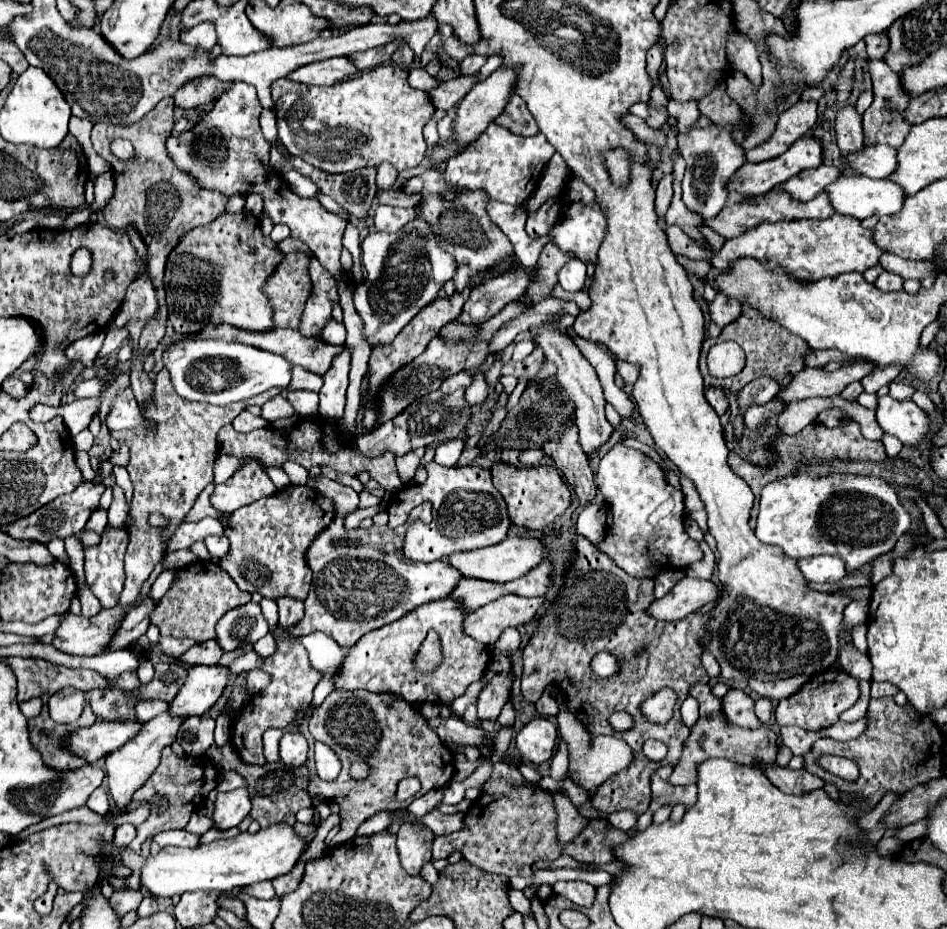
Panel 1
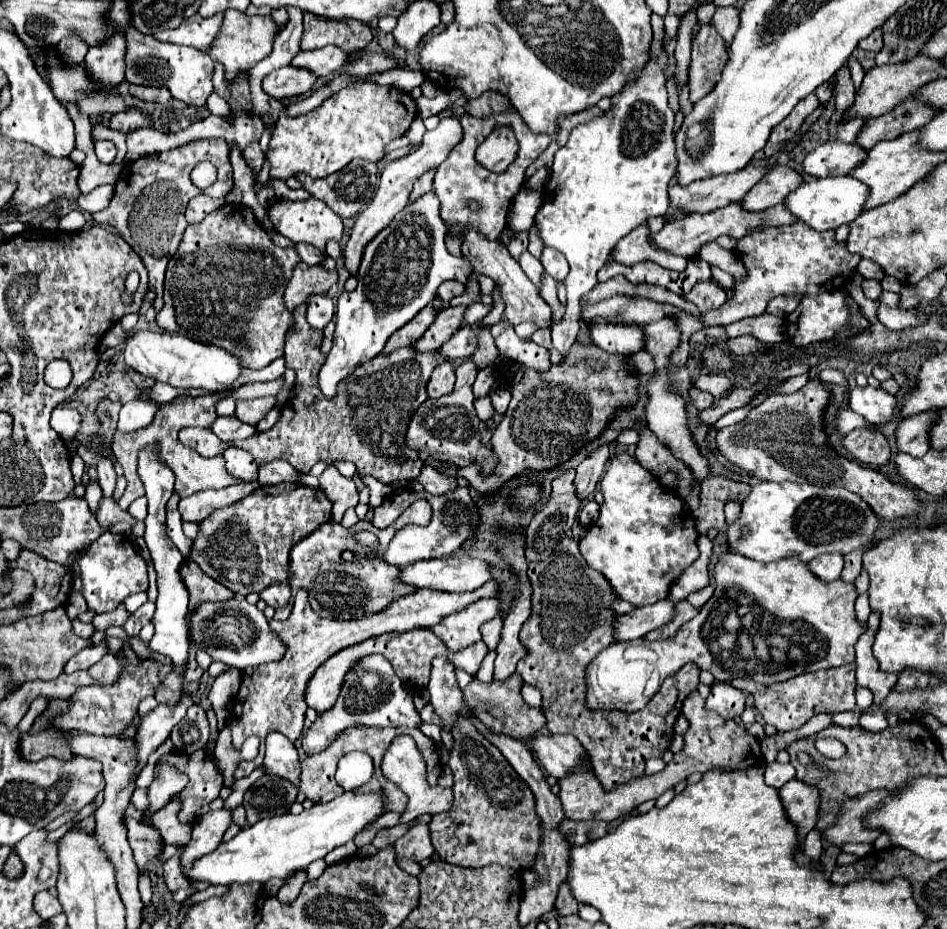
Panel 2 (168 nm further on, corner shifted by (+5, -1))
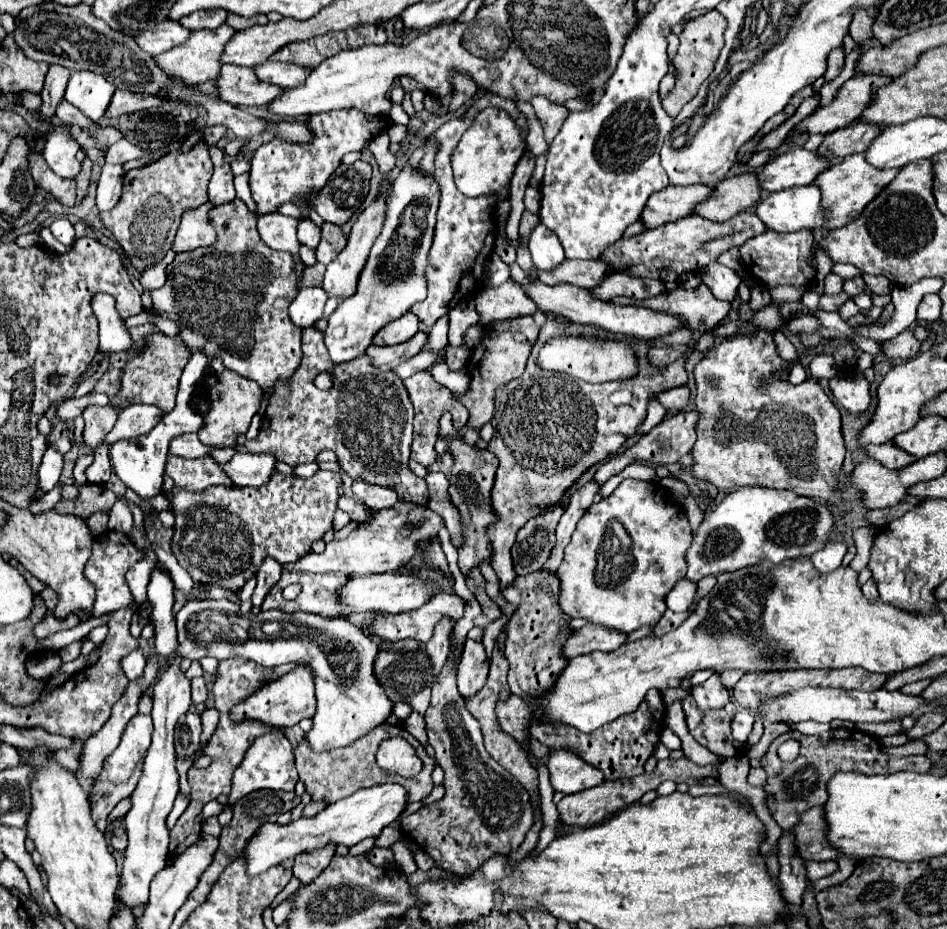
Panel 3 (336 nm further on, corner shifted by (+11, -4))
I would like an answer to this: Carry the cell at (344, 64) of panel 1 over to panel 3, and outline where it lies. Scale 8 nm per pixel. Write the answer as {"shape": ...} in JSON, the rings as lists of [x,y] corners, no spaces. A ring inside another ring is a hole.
{"shape":[[[226,64],[222,66],[218,84],[218,96],[232,106],[264,106],[268,100],[274,100],[284,92],[284,88],[276,88],[274,84],[264,84],[256,80],[256,74],[250,68],[240,68]]]}

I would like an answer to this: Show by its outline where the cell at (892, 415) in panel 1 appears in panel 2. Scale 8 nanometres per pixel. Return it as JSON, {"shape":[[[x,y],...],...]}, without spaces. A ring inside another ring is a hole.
{"shape":[[[854,387],[850,391],[850,407],[854,413],[862,415],[866,421],[878,425],[878,423],[890,421],[896,407],[896,397],[886,393],[884,389]]]}

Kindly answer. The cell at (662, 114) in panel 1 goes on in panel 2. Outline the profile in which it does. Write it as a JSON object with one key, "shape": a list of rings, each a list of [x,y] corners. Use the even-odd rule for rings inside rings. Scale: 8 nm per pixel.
{"shape":[[[662,37],[662,49],[658,57],[648,57],[640,71],[636,71],[634,81],[626,83],[620,93],[612,97],[612,107],[602,115],[584,125],[576,125],[570,131],[568,143],[564,149],[558,149],[554,155],[552,175],[548,179],[544,191],[544,203],[536,213],[536,225],[540,229],[540,237],[544,245],[556,247],[568,259],[570,273],[564,279],[568,301],[562,321],[552,329],[552,347],[562,355],[568,353],[570,345],[576,341],[580,329],[580,299],[592,291],[598,283],[596,273],[604,267],[606,257],[612,247],[626,237],[632,229],[642,225],[648,217],[666,215],[668,211],[668,183],[676,175],[676,155],[674,155],[674,111],[668,107],[666,93],[666,55],[668,37]]]}

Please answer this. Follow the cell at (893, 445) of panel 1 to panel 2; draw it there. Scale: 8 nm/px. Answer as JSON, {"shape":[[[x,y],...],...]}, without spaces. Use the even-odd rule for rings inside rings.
{"shape":[[[850,405],[842,407],[840,413],[838,413],[838,431],[840,431],[842,435],[848,435],[852,429],[860,427],[876,431],[875,425],[866,421],[863,417],[854,415],[854,411],[850,409]]]}

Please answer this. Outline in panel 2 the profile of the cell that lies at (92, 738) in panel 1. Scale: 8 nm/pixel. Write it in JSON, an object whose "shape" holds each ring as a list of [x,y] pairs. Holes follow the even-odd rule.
{"shape":[[[48,729],[40,733],[20,733],[18,749],[24,761],[40,761],[44,757],[68,759],[72,753],[66,749],[66,739],[70,733]]]}

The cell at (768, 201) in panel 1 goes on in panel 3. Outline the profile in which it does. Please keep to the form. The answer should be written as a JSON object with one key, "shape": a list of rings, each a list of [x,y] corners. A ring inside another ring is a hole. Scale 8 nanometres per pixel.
{"shape":[[[742,212],[732,216],[726,222],[712,222],[692,214],[678,222],[662,224],[658,228],[646,230],[626,240],[620,238],[616,244],[606,248],[600,258],[610,262],[612,268],[618,272],[626,272],[640,278],[658,278],[662,282],[672,282],[682,272],[694,272],[694,270],[706,268],[710,262],[718,258],[720,252],[726,252],[732,246],[742,246],[748,238],[754,238],[756,234],[762,234],[764,230],[766,228],[764,224],[760,224],[760,218],[756,216],[756,212]]]}

